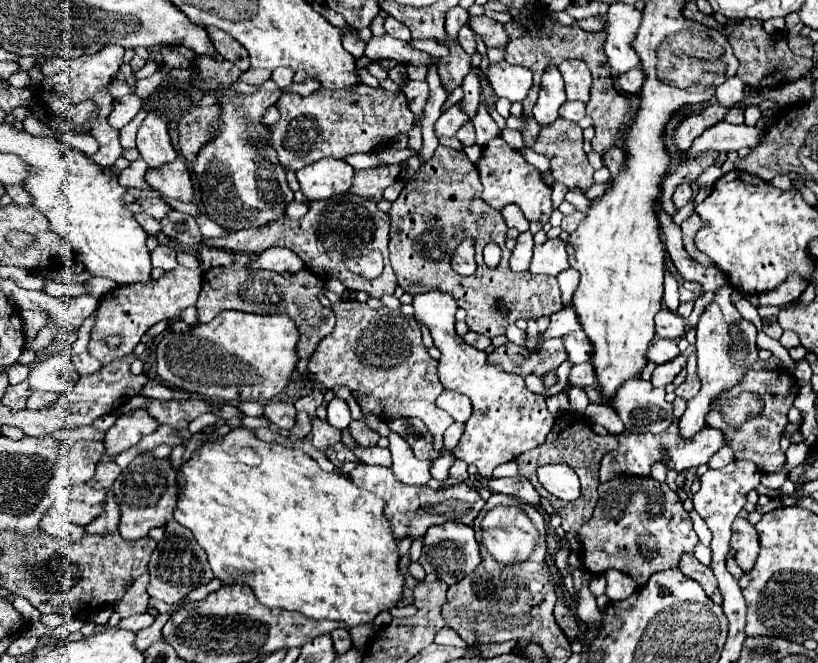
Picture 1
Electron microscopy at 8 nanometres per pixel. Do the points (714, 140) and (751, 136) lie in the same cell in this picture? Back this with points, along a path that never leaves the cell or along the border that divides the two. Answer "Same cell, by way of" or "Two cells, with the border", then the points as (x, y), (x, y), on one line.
Same cell, by way of (719, 136)

